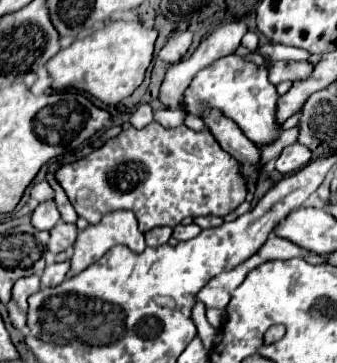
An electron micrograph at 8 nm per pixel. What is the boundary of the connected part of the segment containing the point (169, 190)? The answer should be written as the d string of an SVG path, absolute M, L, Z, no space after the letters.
M155 121L143 129L129 127L121 131L91 155L57 169L55 179L65 189L79 217L87 219L89 223L97 223L109 211L129 209L135 213L141 233L163 225L175 227L187 217L225 217L227 213L237 209L247 195L247 181L241 175L241 163L225 153L209 131L191 131L185 125L165 129Z

